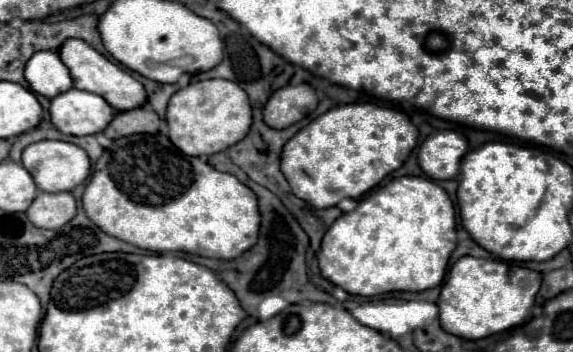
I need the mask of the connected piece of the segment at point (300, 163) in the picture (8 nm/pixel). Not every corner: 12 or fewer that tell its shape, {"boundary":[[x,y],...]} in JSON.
{"boundary":[[337,105],[281,153],[315,209],[359,199],[417,145],[407,115]]}

